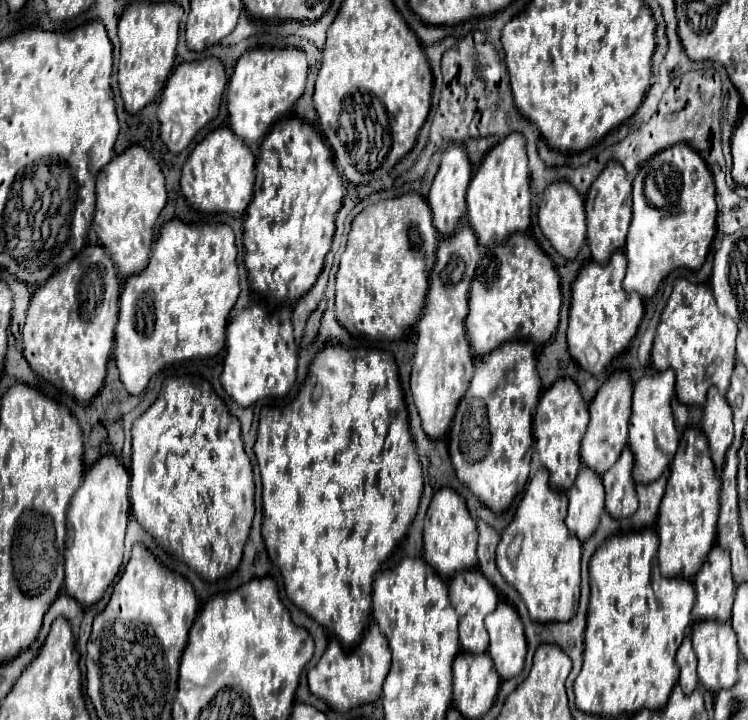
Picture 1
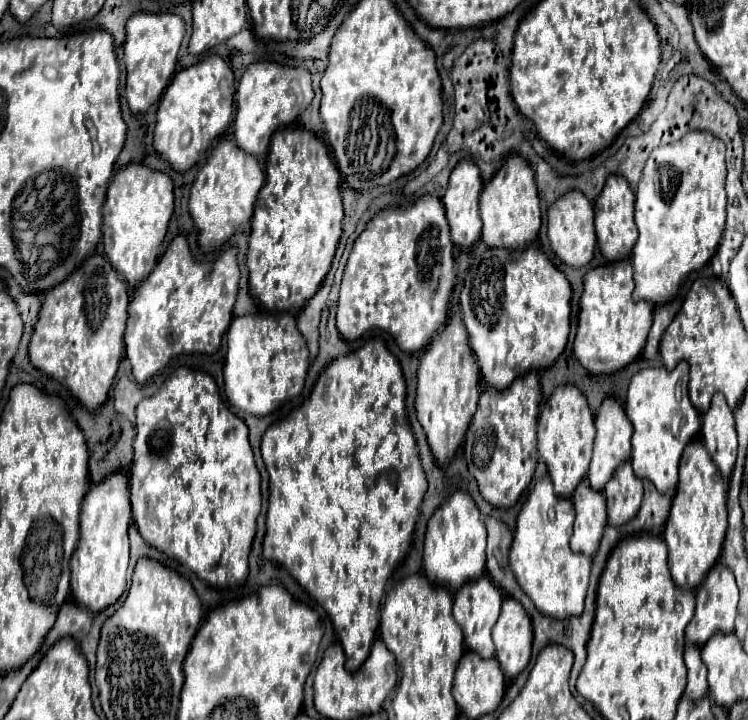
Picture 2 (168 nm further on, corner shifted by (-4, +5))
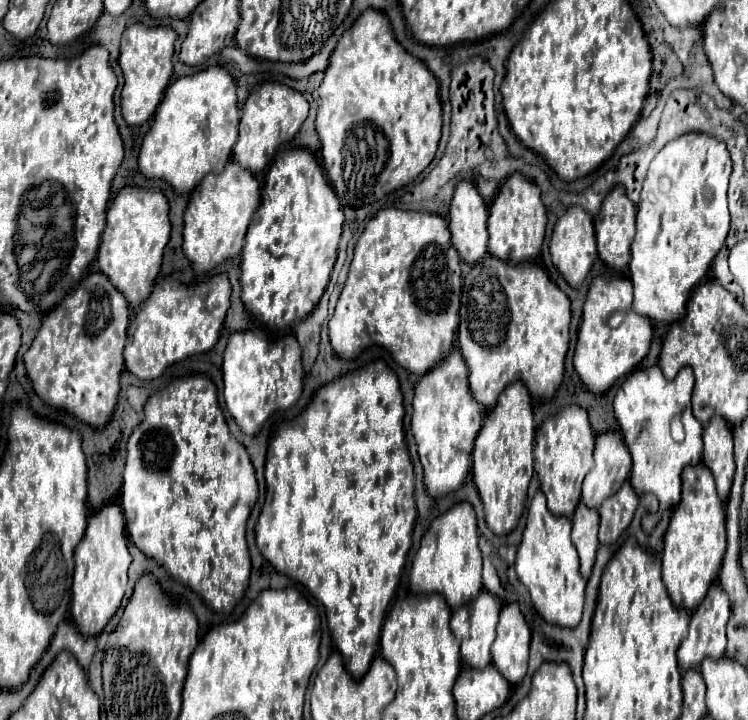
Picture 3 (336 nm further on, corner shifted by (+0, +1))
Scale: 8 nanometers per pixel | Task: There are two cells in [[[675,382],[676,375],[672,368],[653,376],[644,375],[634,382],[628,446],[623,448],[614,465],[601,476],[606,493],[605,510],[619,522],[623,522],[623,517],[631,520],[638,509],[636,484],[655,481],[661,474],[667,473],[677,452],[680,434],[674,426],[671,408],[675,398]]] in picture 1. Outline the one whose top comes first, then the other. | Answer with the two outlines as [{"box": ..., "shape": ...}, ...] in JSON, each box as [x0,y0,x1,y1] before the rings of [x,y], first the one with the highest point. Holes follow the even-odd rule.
[{"box":[628,368,680,484],"shape":[[[672,368],[653,376],[644,375],[634,382],[628,447],[635,459],[633,475],[636,484],[655,481],[661,474],[667,473],[677,452],[680,434],[674,426],[671,408],[672,400],[675,398],[675,382],[676,375]]]},{"box":[601,446,638,522],"shape":[[[626,446],[614,465],[601,476],[606,493],[605,510],[619,522],[623,522],[623,517],[631,520],[635,510],[638,509],[638,495],[633,475],[634,466],[634,455]]]}]

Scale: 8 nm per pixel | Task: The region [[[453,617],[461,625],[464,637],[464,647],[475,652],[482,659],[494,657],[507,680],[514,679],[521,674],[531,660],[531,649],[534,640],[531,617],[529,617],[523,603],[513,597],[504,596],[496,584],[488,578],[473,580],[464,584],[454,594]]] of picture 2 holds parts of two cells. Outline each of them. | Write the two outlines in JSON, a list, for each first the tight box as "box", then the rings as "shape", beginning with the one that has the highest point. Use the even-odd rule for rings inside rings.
[{"box":[453,578,503,659],"shape":[[[488,578],[473,580],[472,583],[464,584],[454,594],[453,617],[457,624],[461,625],[464,637],[464,647],[468,651],[475,652],[482,659],[491,659],[495,655],[495,643],[492,640],[492,628],[497,622],[502,608],[503,592],[499,591],[496,584]]]},{"box":[492,596,534,680],"shape":[[[503,596],[500,616],[492,628],[492,640],[496,649],[494,658],[507,680],[528,667],[534,634],[531,617],[520,600]]]}]

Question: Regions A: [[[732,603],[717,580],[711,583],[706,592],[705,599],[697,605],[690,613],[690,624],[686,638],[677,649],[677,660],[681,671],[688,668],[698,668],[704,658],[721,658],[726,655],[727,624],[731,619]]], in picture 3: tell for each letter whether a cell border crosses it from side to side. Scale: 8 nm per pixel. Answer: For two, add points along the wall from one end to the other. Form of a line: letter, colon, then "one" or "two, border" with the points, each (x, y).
A: one

